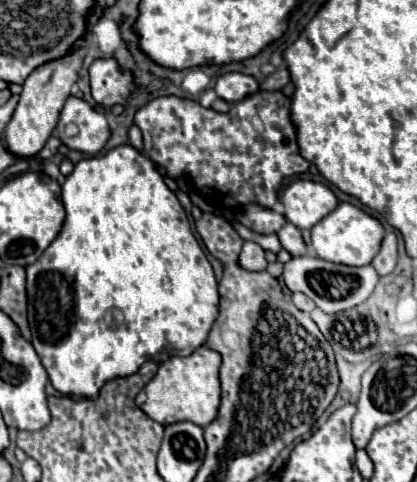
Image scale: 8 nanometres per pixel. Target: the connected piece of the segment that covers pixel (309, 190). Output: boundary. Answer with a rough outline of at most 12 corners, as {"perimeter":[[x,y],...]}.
{"perimeter":[[298,179],[282,193],[284,217],[314,227],[338,207],[330,187]]}

